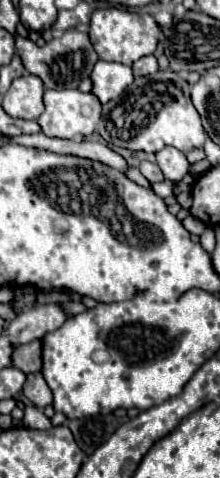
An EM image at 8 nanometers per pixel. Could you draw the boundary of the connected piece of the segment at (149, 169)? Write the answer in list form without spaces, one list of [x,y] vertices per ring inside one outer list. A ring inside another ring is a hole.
[[[142,162],[142,164],[140,164],[140,172],[142,172],[150,182],[162,182],[162,180],[164,180],[162,170],[160,170],[156,164],[152,164],[152,162]]]

